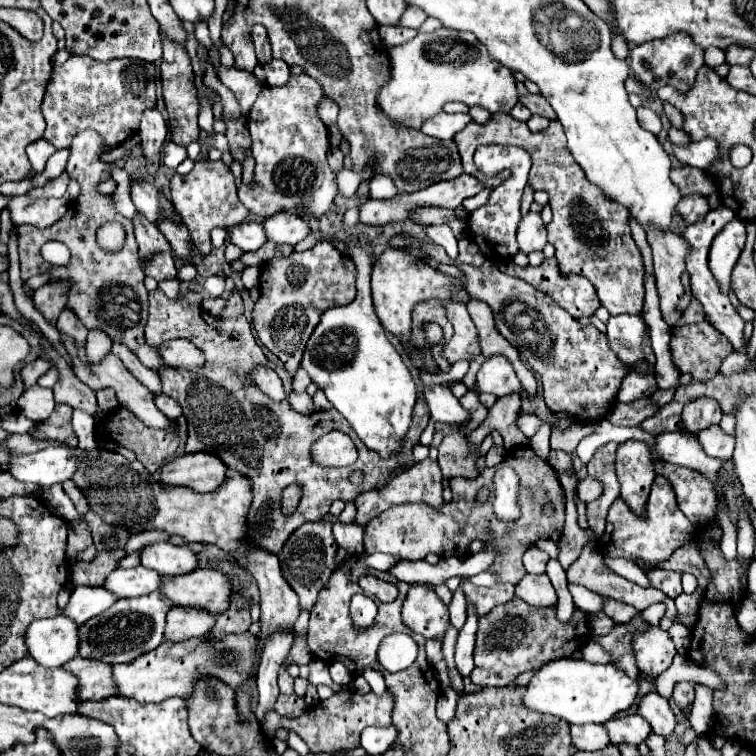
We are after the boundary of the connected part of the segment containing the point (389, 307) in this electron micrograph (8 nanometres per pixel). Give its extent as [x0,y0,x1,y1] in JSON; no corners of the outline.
[372,248,470,340]

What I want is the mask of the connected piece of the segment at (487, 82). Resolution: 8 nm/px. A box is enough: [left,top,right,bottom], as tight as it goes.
[376,28,518,130]

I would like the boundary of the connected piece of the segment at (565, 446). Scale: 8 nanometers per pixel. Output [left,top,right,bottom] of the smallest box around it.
[550,422,592,452]

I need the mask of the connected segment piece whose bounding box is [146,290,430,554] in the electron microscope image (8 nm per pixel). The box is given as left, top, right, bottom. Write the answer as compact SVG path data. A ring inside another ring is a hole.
M154 290L148 294L148 300L150 300L150 316L146 324L146 342L150 346L154 346L154 342L164 342L172 338L186 338L192 340L206 354L206 366L196 374L178 372L174 368L164 368L164 366L158 370L158 374L162 378L164 394L172 396L182 406L184 416L188 418L186 452L204 450L218 454L228 468L240 472L252 482L254 498L246 516L246 542L250 546L264 548L270 554L278 554L280 548L284 546L284 540L300 524L324 518L334 500L338 498L356 500L362 492L374 490L374 486L380 480L388 478L388 474L398 464L406 464L406 468L414 464L408 458L410 448L418 444L418 438L430 420L429 409L423 400L418 400L414 406L410 432L406 432L406 436L402 438L400 450L394 452L390 458L380 460L378 452L368 450L364 446L364 442L356 436L348 420L338 410L332 408L324 412L300 414L290 406L288 398L284 398L282 402L272 402L248 380L248 370L252 366L266 364L278 370L278 376L284 382L284 390L286 394L290 394L290 382L292 382L290 372L280 362L268 360L264 356L244 316L236 320L224 320L208 312L202 312L200 308L202 298L196 292L190 292L180 300L170 300L162 290ZM332 430L350 434L360 454L356 464L346 468L330 468L330 466L320 466L312 460L312 452L310 452L312 444L320 436ZM352 470L364 472L362 488L352 486L348 482L348 474ZM292 484L296 484L302 490L302 498L292 514L284 514L282 490Z

